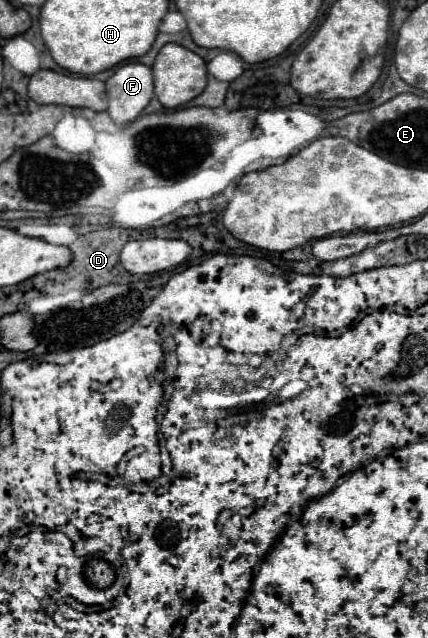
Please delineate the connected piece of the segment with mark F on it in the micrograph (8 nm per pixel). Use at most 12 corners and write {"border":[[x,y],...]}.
{"border":[[123,64],[105,82],[115,124],[135,120],[153,98],[153,72]]}

